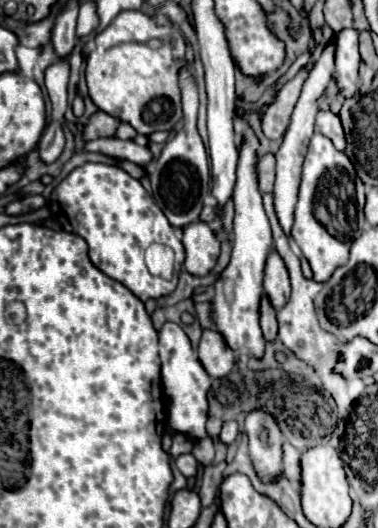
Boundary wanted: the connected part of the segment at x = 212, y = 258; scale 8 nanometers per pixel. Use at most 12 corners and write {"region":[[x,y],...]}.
{"region":[[205,222],[183,228],[185,270],[207,276],[219,240]]}

